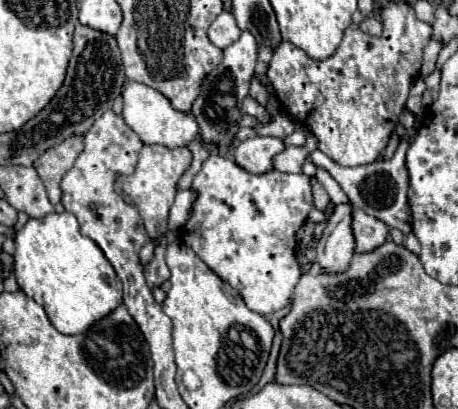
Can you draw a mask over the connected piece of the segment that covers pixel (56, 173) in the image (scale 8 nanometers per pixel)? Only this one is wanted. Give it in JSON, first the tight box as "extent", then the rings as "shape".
{"extent":[33,136,83,204],"shape":[[[71,136],[57,148],[49,148],[41,158],[33,162],[33,168],[37,170],[41,182],[45,184],[51,204],[57,204],[61,200],[59,182],[65,176],[65,172],[69,172],[69,168],[73,166],[75,156],[81,154],[81,148],[83,148],[81,136]]]}

